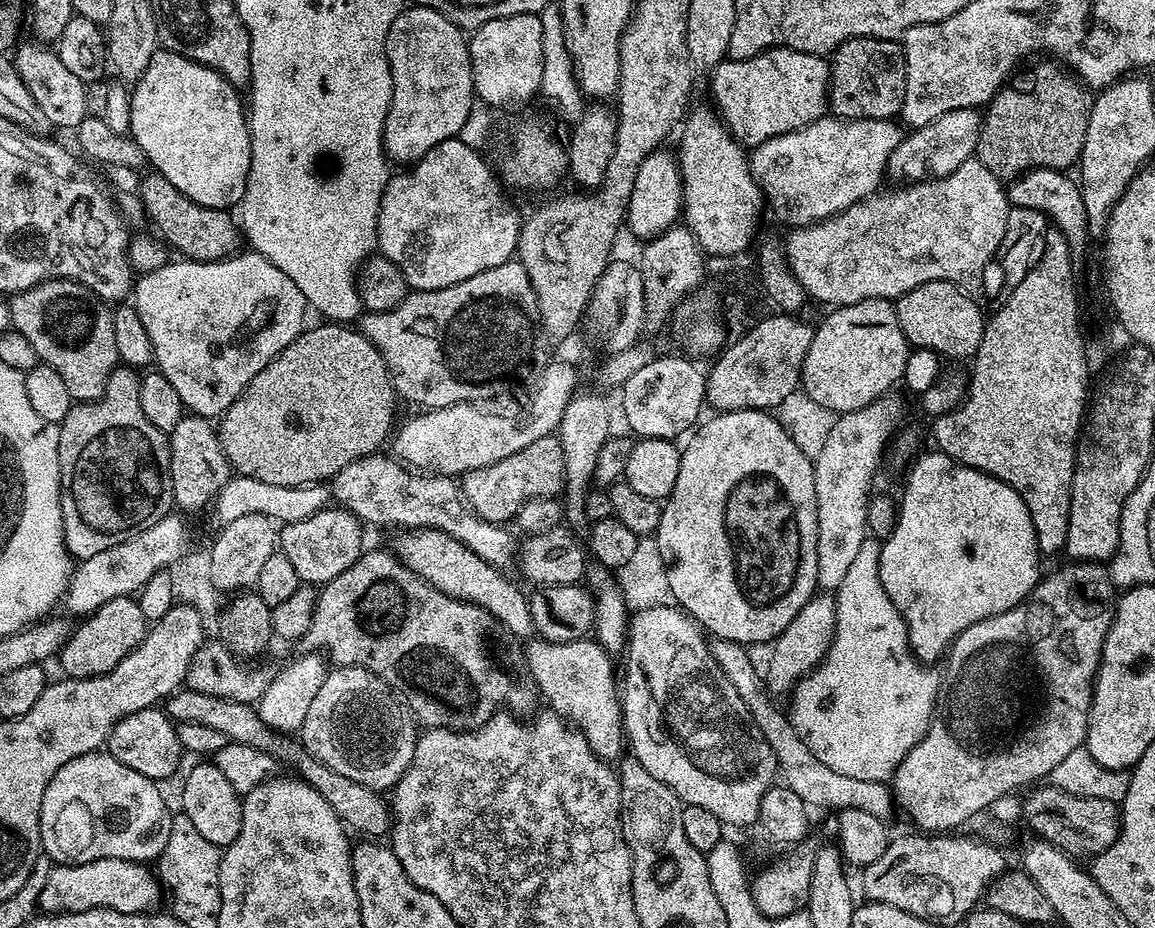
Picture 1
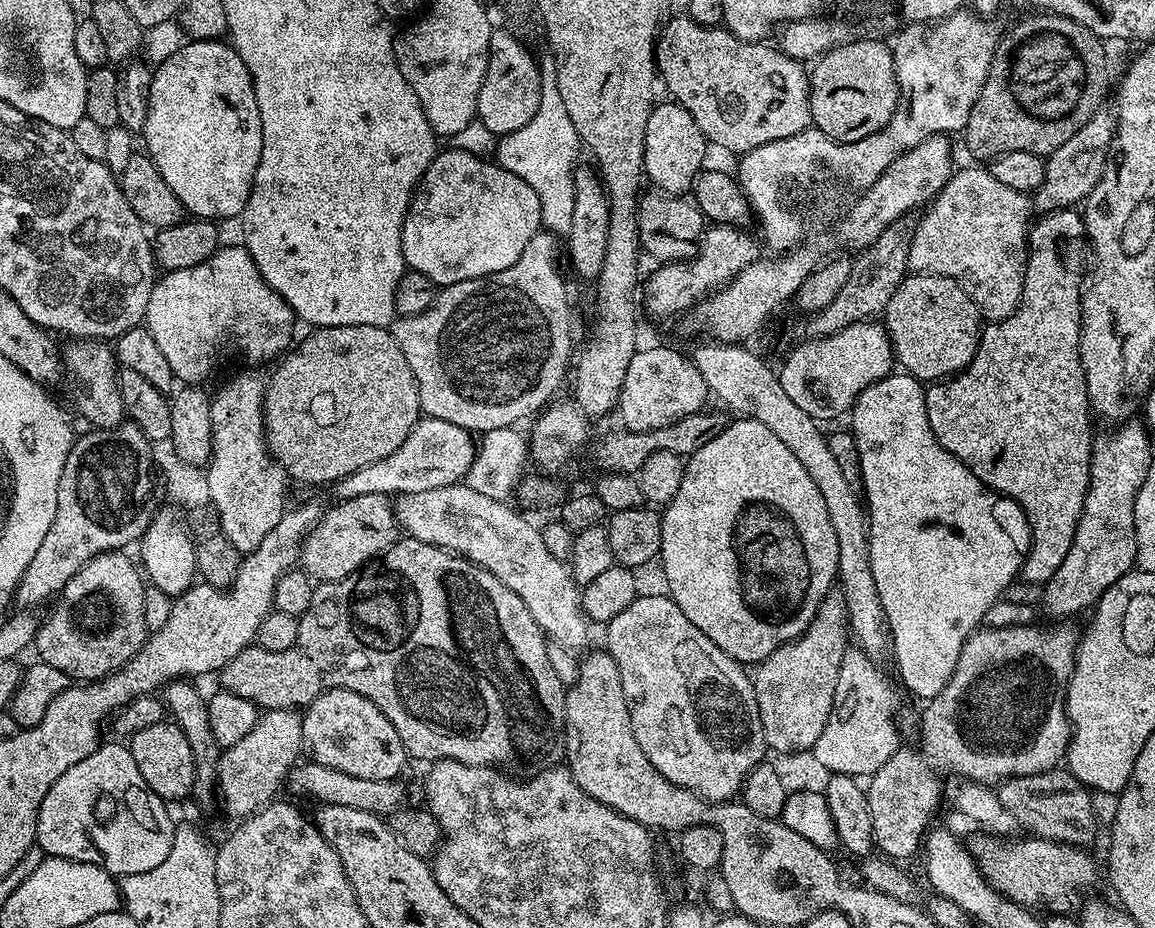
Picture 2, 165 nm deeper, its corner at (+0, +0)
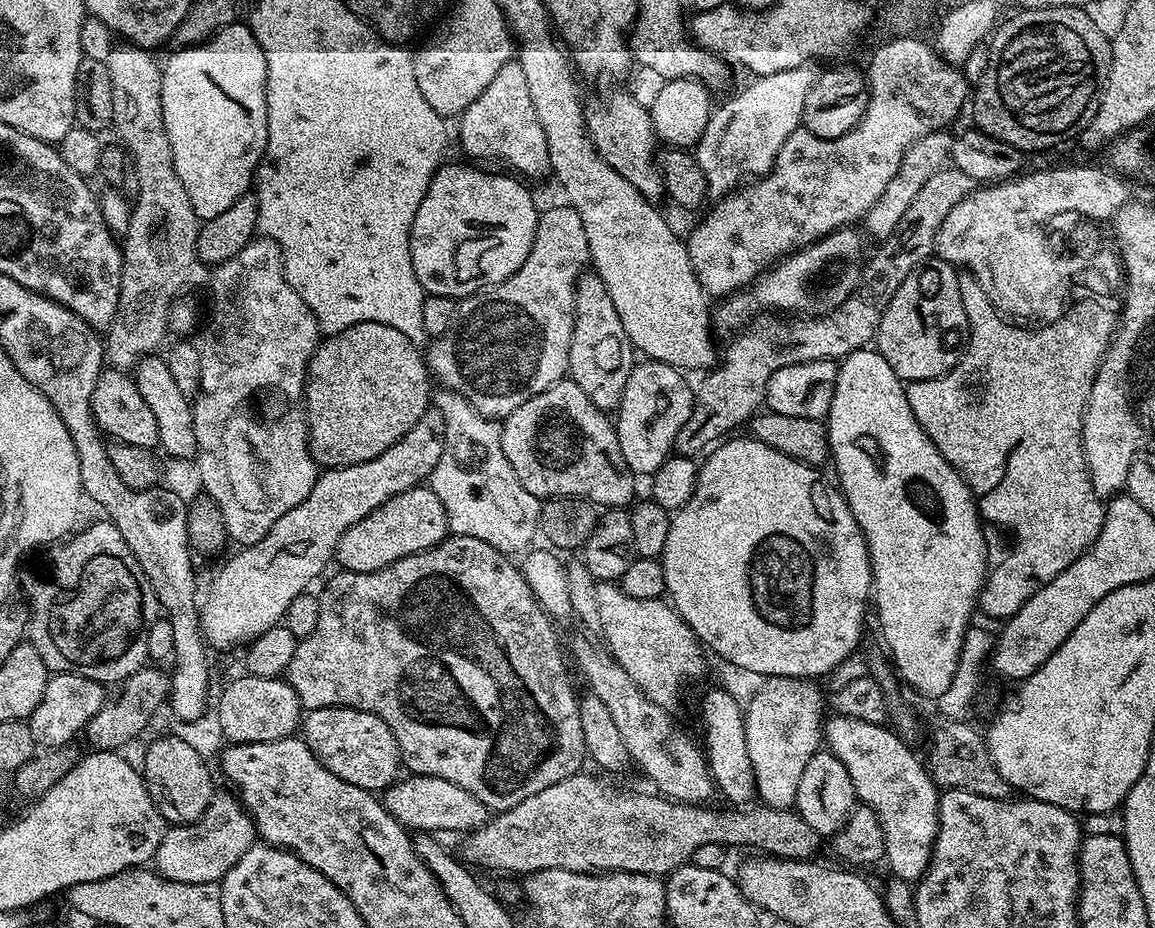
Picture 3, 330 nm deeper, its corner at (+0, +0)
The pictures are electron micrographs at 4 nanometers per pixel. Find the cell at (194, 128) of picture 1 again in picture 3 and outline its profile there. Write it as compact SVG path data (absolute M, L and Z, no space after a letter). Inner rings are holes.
M235 22L226 25L210 40L202 44L181 47L168 61L163 61L160 77L162 78L162 118L166 122L166 134L170 138L170 150L174 154L174 170L178 178L182 178L182 186L186 186L186 194L190 194L190 206L194 206L194 214L197 221L203 222L210 218L218 218L238 198L242 198L245 192L253 187L256 169L260 166L260 160L266 150L268 141L268 119L266 118L266 54L262 46L254 38L251 27L247 23Z

